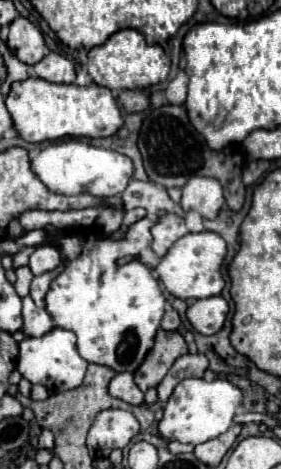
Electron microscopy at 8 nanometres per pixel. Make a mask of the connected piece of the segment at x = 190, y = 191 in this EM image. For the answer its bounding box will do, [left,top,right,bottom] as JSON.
[181,176,225,220]

